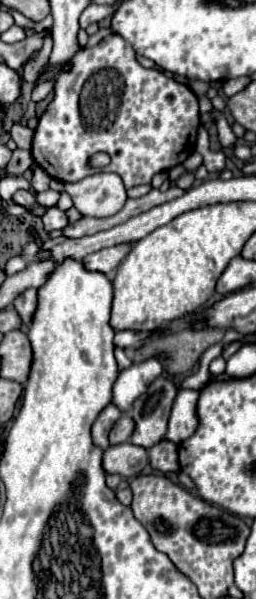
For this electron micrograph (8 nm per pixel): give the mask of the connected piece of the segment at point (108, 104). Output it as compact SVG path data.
M110 34L96 46L82 48L72 58L72 70L58 76L54 100L48 104L34 130L32 158L52 178L62 182L80 182L94 174L94 168L88 166L88 158L96 152L106 152L110 156L110 164L102 170L116 172L124 186L132 188L138 184L150 184L154 174L184 162L194 152L198 124L200 112L194 92L156 68L148 70L140 66L134 48L122 36Z

